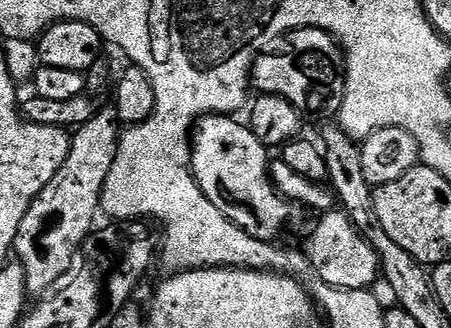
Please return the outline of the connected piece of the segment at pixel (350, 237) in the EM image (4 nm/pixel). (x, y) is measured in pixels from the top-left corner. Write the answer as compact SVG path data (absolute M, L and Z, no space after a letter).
M340 208L326 210L320 215L317 227L309 234L309 243L303 246L303 253L309 260L309 265L315 271L317 278L329 286L338 286L341 290L367 290L376 287L376 282L382 277L381 257L375 252L375 248L365 237L357 231L357 226L349 218L349 215Z

